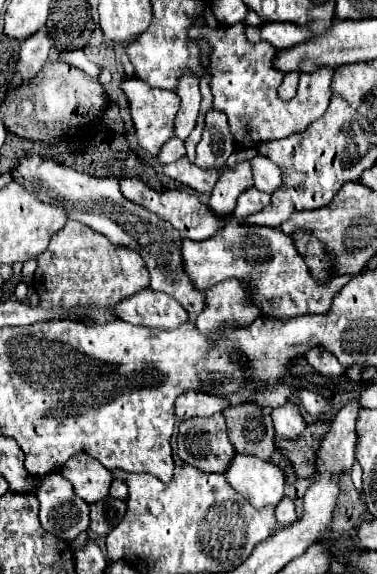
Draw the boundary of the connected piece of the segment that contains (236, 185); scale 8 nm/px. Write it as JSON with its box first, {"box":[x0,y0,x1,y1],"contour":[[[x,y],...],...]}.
{"box":[209,160,253,218],"contour":[[[249,160],[237,164],[233,170],[221,172],[219,182],[213,188],[213,194],[209,198],[209,206],[215,214],[221,218],[227,218],[235,210],[235,202],[243,190],[253,186],[253,176],[251,176],[251,164]]]}

